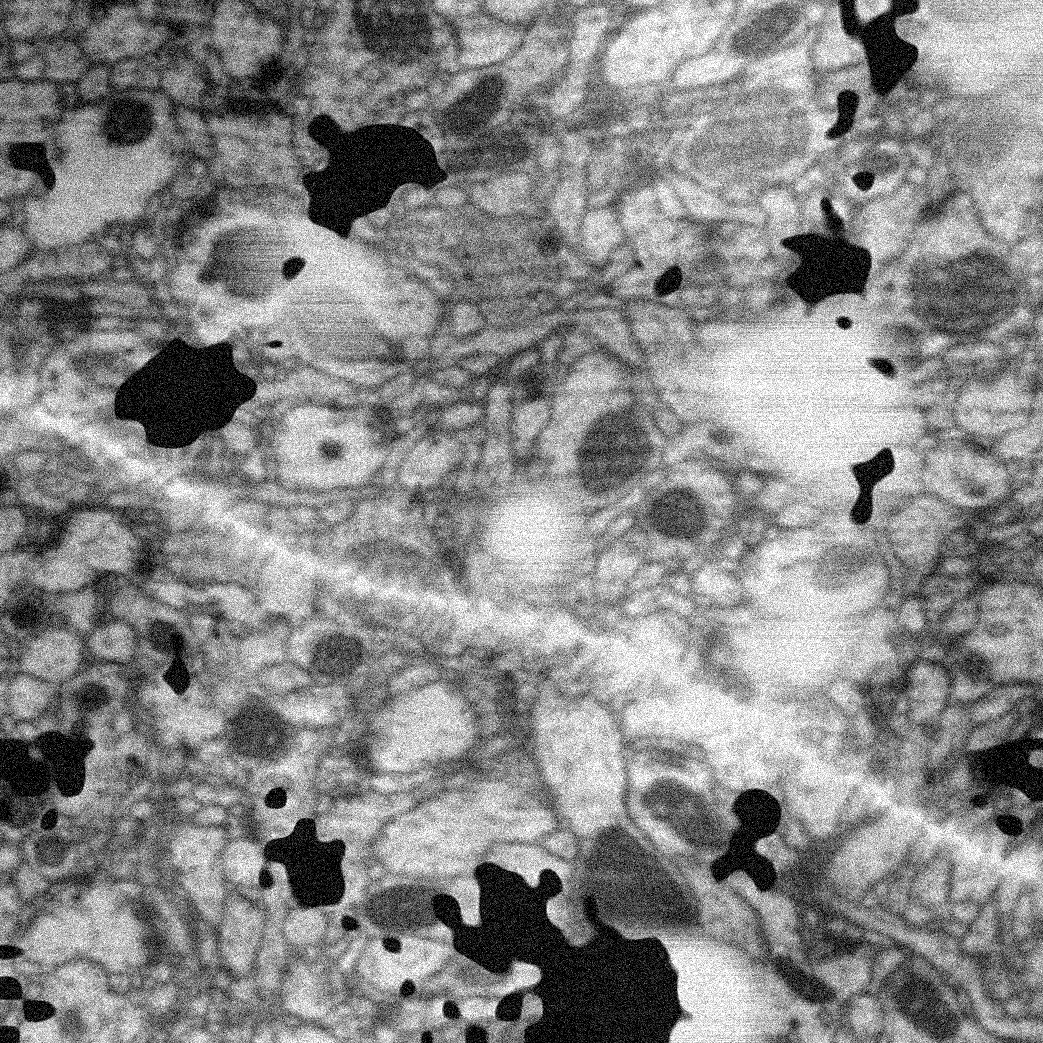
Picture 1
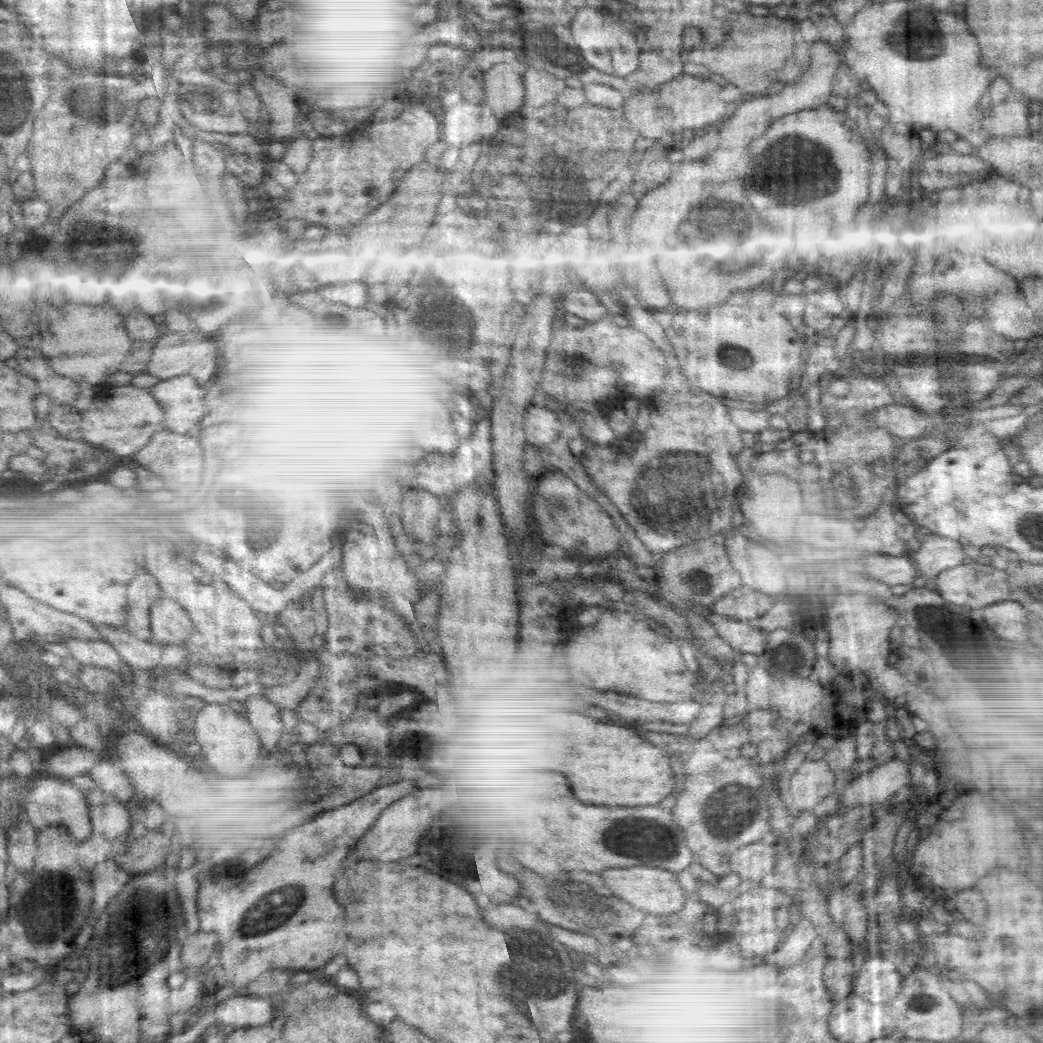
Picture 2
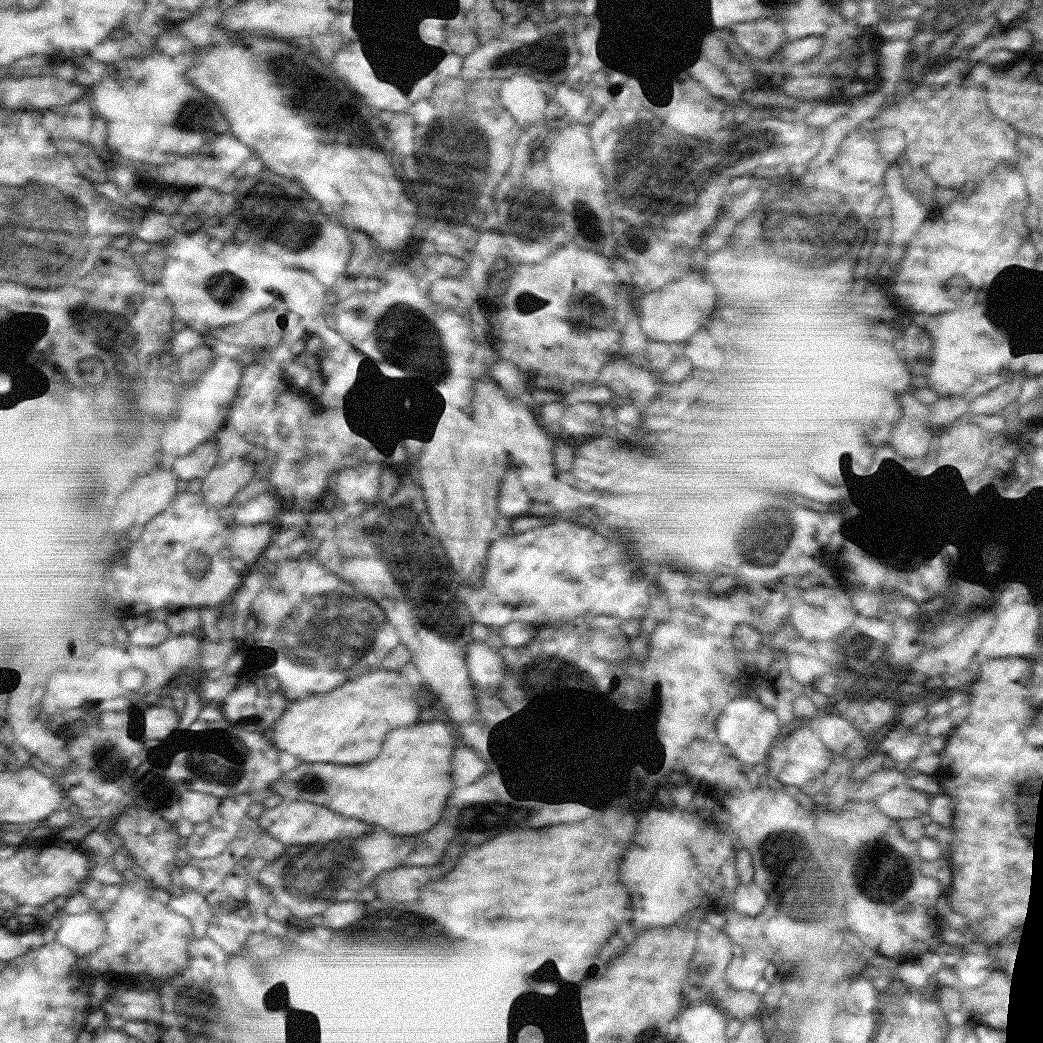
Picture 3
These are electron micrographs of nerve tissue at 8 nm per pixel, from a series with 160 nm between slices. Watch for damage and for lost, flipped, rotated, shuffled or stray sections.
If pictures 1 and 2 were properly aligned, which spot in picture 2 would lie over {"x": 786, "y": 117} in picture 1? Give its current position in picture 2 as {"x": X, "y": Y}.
{"x": 277, "y": 44}

